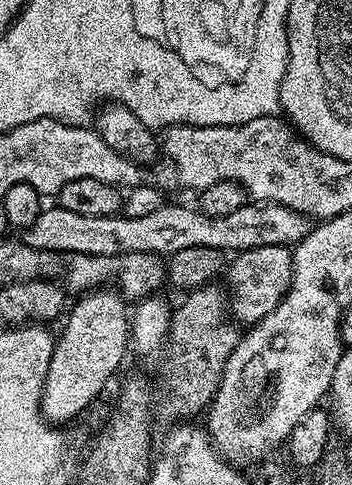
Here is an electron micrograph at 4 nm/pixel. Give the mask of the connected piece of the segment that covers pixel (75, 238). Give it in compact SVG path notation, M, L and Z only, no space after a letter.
M58 204L50 208L44 208L33 220L28 230L22 231L21 240L38 250L49 250L58 252L64 250L64 255L88 254L89 256L118 257L121 254L132 254L133 252L145 252L146 254L158 254L170 256L181 252L181 248L217 248L224 252L238 252L241 250L252 250L258 246L286 246L294 247L306 234L313 229L312 223L306 214L298 214L284 206L273 206L270 204L248 204L237 208L230 216L205 216L198 208L191 210L187 206L171 206L165 204L144 217L131 219L122 212L110 214L109 216L77 216L77 212L69 212Z

